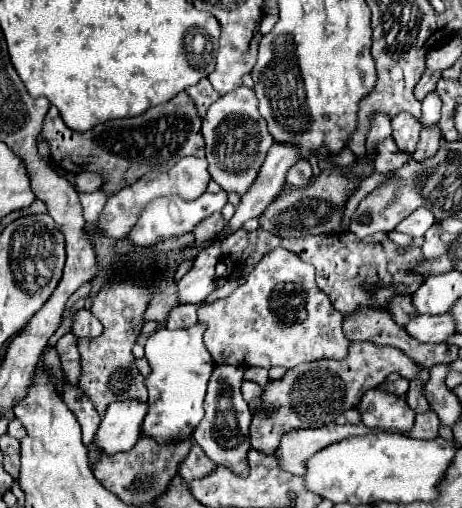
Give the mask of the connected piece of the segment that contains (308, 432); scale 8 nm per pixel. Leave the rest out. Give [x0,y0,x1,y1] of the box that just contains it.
[274,424,376,476]

